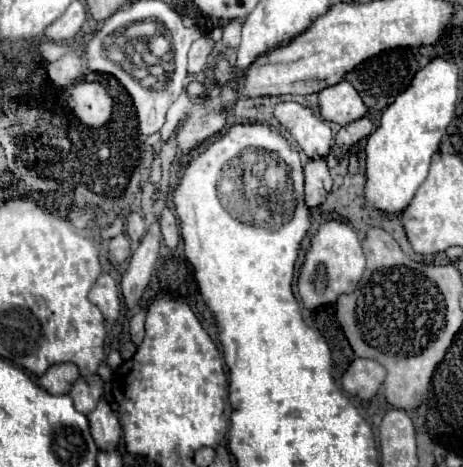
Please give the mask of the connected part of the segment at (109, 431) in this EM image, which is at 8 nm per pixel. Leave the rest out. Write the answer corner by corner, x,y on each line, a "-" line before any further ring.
99,400
97,408
87,414
91,436
99,450
111,450
117,448
121,438
121,426
117,414
111,410
107,400

